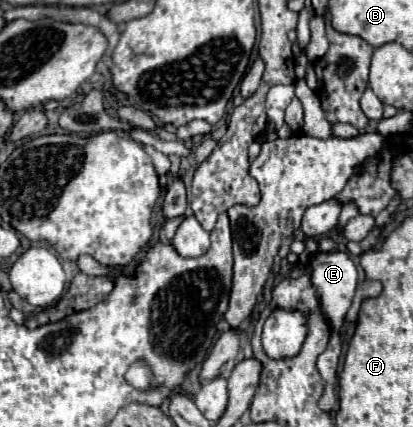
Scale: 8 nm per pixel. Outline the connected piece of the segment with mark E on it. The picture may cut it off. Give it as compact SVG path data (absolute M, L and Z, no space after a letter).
M317 252L311 258L311 268L321 310L329 324L339 330L355 296L359 272L347 252Z

